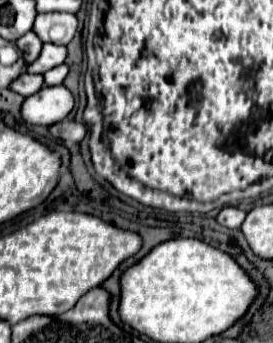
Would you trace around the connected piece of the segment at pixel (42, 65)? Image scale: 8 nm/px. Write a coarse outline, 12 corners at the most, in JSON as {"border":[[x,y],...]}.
{"border":[[44,45],[28,73],[46,73],[64,63],[64,45]]}

